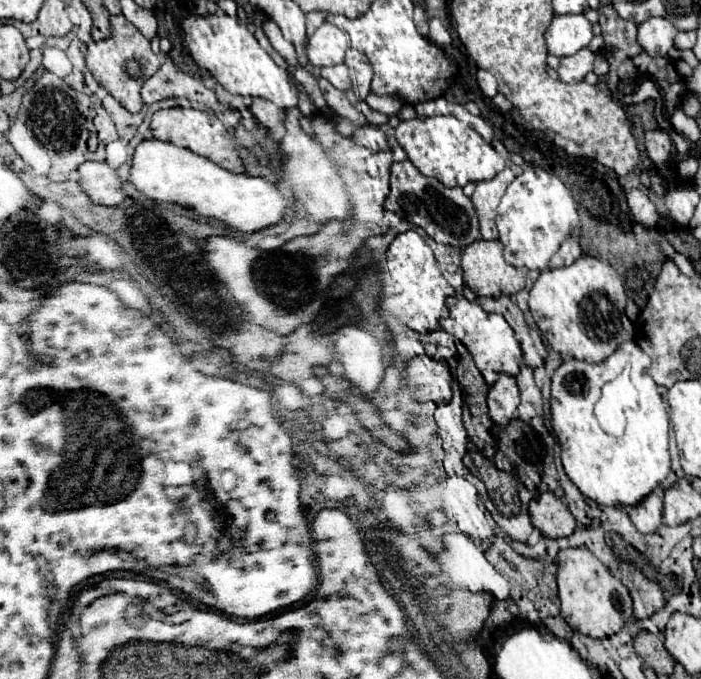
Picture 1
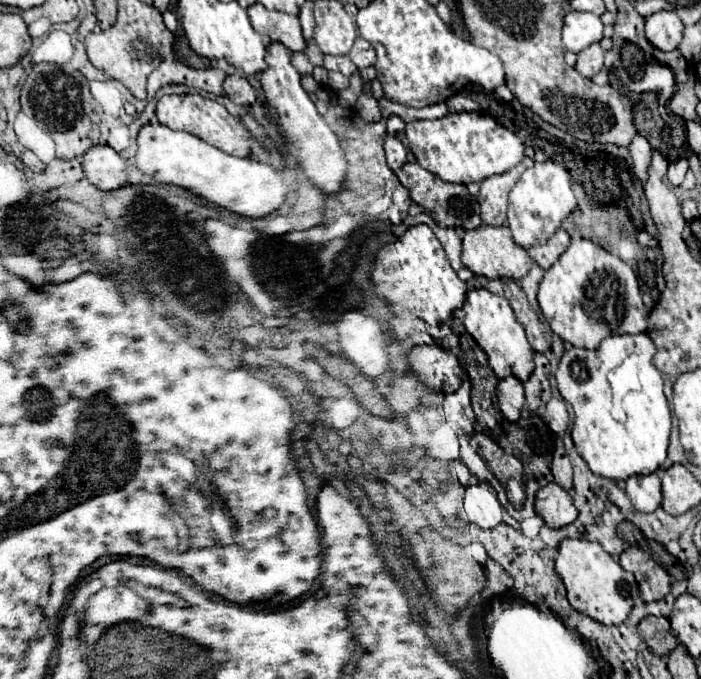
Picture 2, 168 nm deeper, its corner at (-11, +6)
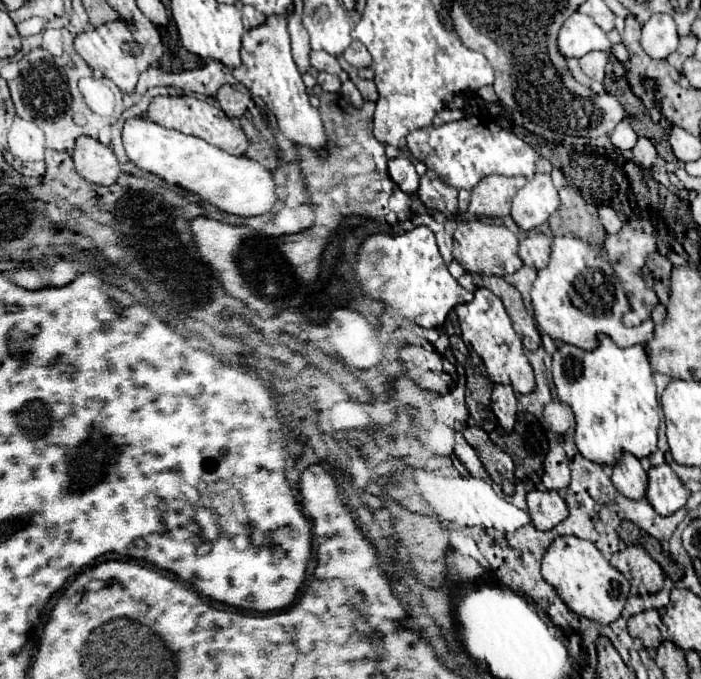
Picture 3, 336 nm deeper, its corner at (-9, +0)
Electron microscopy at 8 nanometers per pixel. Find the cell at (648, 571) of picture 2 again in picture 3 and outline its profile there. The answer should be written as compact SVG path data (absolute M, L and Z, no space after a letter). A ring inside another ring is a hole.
M630 545L614 553L610 557L610 565L616 567L638 593L656 593L662 589L662 569L642 547Z

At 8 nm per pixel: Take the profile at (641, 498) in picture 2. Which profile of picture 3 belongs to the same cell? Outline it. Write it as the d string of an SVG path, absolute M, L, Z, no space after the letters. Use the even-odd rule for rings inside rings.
M622 453L622 457L618 457L616 465L612 467L610 479L614 487L630 499L642 499L646 495L648 475L642 469L640 461L630 453Z

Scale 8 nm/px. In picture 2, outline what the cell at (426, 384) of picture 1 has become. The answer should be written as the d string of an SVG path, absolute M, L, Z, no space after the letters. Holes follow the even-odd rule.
M418 345L410 351L408 359L412 371L428 389L452 393L462 383L462 367L456 355L438 345Z

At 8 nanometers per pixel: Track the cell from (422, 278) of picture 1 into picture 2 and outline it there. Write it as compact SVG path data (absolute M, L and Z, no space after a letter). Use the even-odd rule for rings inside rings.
M414 225L394 243L378 251L374 271L374 289L392 305L400 305L412 311L428 325L444 323L466 299L466 283L458 279L448 263L448 257L428 225ZM384 263L384 267L382 267Z

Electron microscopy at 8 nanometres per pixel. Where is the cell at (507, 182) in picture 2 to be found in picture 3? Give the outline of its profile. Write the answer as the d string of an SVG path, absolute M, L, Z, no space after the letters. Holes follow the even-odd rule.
M486 175L470 191L468 213L478 217L504 217L510 213L514 193L526 183L524 177L504 177L504 175Z

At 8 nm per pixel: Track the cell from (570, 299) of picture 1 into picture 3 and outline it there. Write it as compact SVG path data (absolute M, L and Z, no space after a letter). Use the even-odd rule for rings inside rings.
M554 237L550 261L538 271L532 285L532 305L538 329L550 335L554 341L570 343L582 349L594 349L598 345L596 335L608 335L618 347L642 345L654 337L654 323L646 319L640 327L624 327L622 315L630 311L628 297L624 295L620 281L612 265L600 255L600 251L578 237Z

